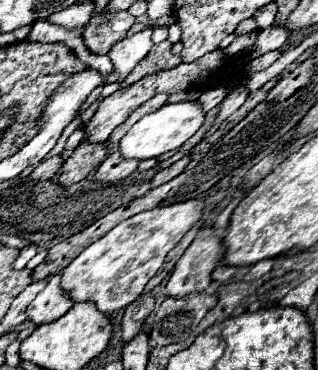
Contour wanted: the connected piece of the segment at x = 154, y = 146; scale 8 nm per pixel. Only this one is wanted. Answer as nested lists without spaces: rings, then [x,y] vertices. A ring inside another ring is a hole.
[[[180,101],[180,103],[168,103],[160,107],[158,111],[150,113],[148,117],[142,117],[120,141],[120,151],[126,159],[150,159],[150,157],[160,157],[162,153],[174,151],[182,147],[202,125],[204,125],[206,111],[198,101]]]

